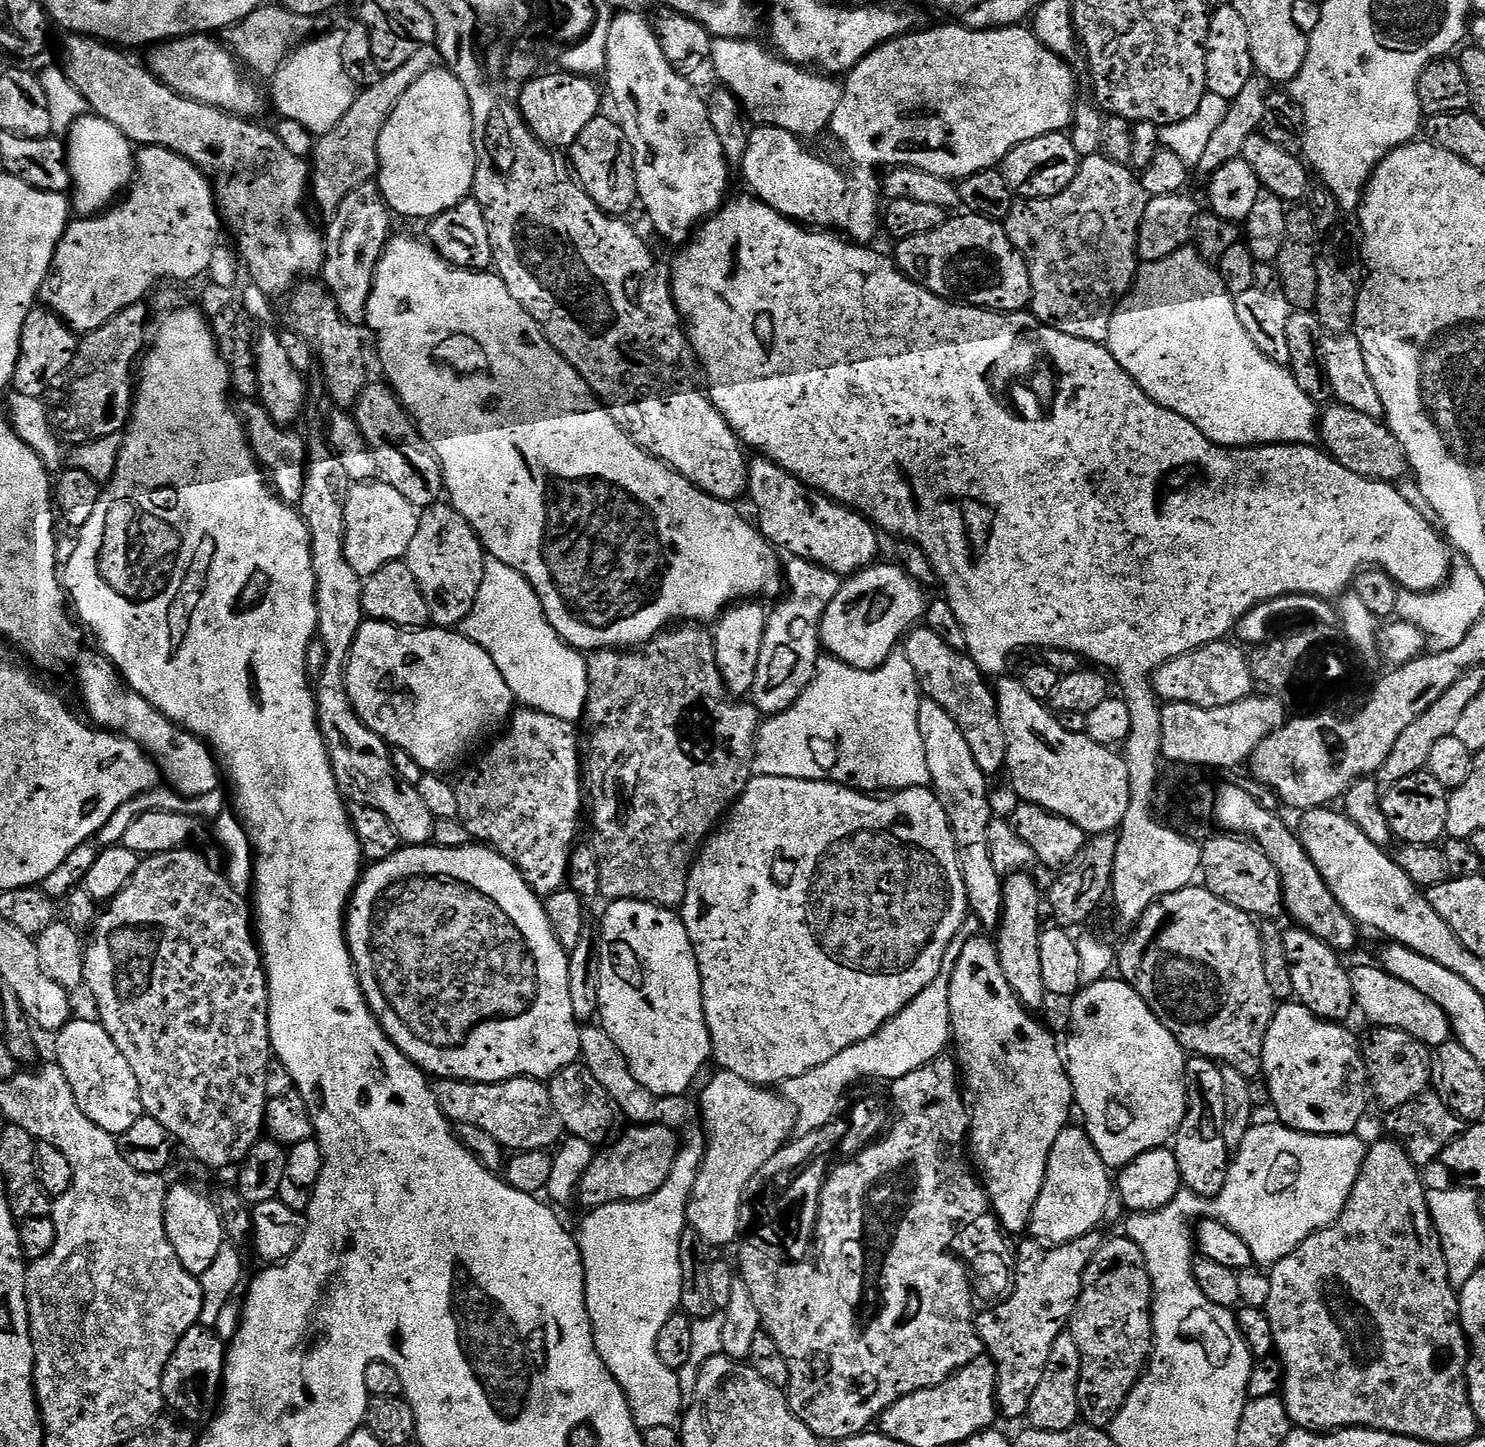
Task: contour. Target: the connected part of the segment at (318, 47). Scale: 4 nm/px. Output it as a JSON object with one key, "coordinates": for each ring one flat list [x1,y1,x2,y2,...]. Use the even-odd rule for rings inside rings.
{"coordinates":[[334,32,315,37,302,44,273,77,274,102,286,118,321,136,328,133,345,117,358,94,346,68,344,50,346,36]]}

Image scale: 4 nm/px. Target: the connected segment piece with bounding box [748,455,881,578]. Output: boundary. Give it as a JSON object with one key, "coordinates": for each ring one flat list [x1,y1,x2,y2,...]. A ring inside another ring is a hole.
{"coordinates":[[757,455,755,459,748,466,748,492,760,515,760,531,777,549,785,548,789,557,808,560,841,578,854,576,877,563,881,537,868,517,803,484,767,456]]}

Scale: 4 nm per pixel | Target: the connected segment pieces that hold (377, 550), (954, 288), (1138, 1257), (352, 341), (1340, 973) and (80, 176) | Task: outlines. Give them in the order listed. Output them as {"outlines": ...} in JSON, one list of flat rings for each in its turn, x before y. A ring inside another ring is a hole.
{"outlines":[[[383,482,353,483,346,510,344,557,362,578,382,570,390,562,404,560,414,534,418,534,419,521,420,512,394,486]],[[958,215,930,234,899,241,894,251,897,268,944,300,1005,314,1025,311,1032,302,1030,270,1023,254,1010,242,1007,227,991,216]],[[1120,1234,1117,1240,1105,1239,1101,1243,1100,1249,1094,1253,1092,1260,1088,1264,1088,1269,1084,1275,1084,1285,1080,1291,1080,1299,1076,1301,1074,1319,1070,1324,1070,1335,1078,1342,1078,1350,1082,1358,1082,1370,1080,1371,1080,1381,1078,1382,1078,1398,1080,1399,1080,1415,1083,1423,1091,1424,1094,1428,1107,1429,1114,1422,1114,1418,1122,1410,1122,1406,1130,1398,1134,1386,1144,1375,1148,1361,1154,1347,1154,1297,1152,1294,1152,1276,1148,1273,1148,1263,1142,1254,1142,1250,1136,1243,1128,1239,1127,1235]],[[312,282,303,283,290,296,292,300,292,320,295,331,299,332,312,346,315,359,318,361,318,368,324,371,324,380,328,386,328,392,332,395,332,400,337,409,352,410,360,402,360,395,365,386,370,383,368,376,368,356,364,353,364,336,360,333,359,323,345,320,340,308,336,305,335,298,332,297,323,287,318,288]],[[1292,926,1284,936,1282,954,1290,965,1290,981,1292,980,1292,988,1296,991,1295,999,1323,1020,1347,1021,1346,1018,1351,1014,1352,1008,1354,1012,1357,1007,1356,995,1352,989,1352,972,1344,969,1344,964,1340,961,1343,959,1336,949,1308,929]],[[95,114,81,116,70,129,66,147,76,192,74,208,80,211,77,213,99,214,113,207,122,194,127,193,136,175,136,152,132,141,118,126,114,126,114,122,106,122,106,118]]]}

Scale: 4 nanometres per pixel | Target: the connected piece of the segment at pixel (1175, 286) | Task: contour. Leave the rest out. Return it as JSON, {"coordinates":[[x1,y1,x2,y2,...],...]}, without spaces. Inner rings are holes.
{"coordinates":[[1195,247,1179,248,1177,252,1170,254,1170,258,1162,258,1153,264,1144,264,1137,271,1136,281,1132,284,1131,292,1120,301,1116,312,1112,315,1106,347,1118,362,1118,366,1122,366,1122,370,1126,370,1126,374,1130,374,1132,381,1153,402,1160,404,1163,408,1168,408,1182,418,1186,418,1194,426,1198,426,1198,430,1202,430,1202,434,1206,434,1221,448,1255,448,1265,444,1307,444,1312,446,1317,443,1318,405,1316,401,1308,397,1306,390,1302,390,1302,386,1298,386,1291,367,1279,364,1278,361,1262,354,1262,350,1258,350,1254,338,1250,338,1250,334,1246,334,1242,322,1238,322,1236,301,1228,293,1228,288,1225,286,1223,278,1220,277,1219,271,1209,261,1202,259]]}

